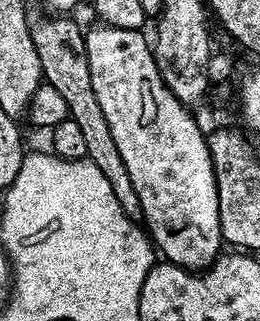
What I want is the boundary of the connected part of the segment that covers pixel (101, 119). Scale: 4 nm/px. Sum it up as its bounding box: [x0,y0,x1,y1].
[31,16,142,219]

